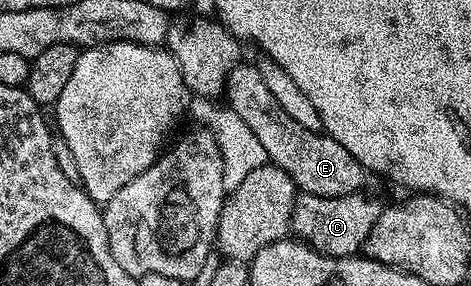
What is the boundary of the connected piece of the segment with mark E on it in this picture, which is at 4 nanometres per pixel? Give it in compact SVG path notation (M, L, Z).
M237 65L229 73L225 103L233 113L237 113L237 117L241 117L241 121L245 121L245 125L249 125L249 129L253 129L257 141L261 141L261 146L265 148L268 160L289 173L296 188L304 195L336 199L360 194L369 179L369 173L357 162L353 153L349 153L345 145L330 135L297 125L297 121L293 121L293 117L289 117L289 113L277 105L273 93L269 93L258 66L243 66Z

